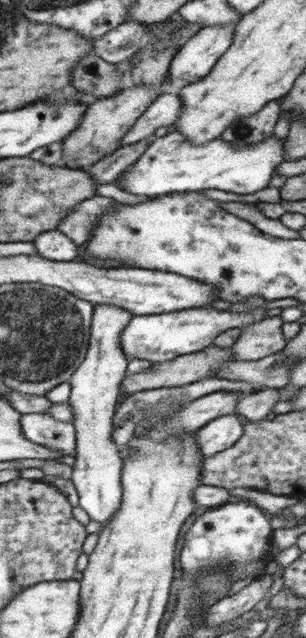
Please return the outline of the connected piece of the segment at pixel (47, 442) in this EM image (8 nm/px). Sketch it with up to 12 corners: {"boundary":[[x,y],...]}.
{"boundary":[[21,415],[29,441],[74,456],[74,424]]}

